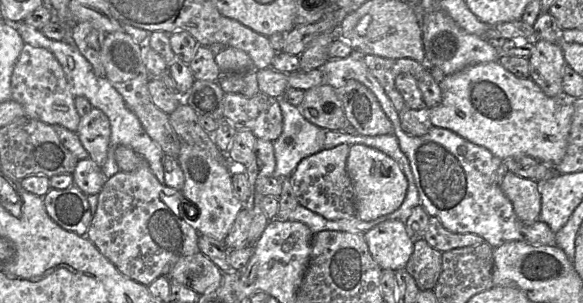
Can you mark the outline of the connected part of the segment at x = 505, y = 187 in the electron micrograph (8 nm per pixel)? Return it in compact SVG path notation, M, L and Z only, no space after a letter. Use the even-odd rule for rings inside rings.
M508 171L501 181L500 188L512 203L514 212L520 221L525 224L538 221L541 198L537 181Z

